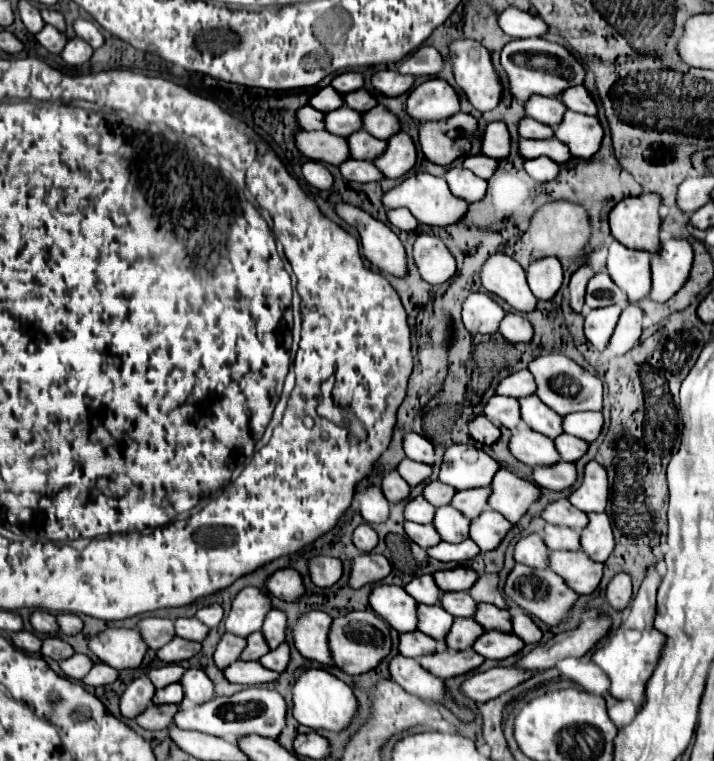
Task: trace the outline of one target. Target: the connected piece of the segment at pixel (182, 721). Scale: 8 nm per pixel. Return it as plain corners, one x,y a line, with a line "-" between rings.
250,686
230,698
212,698
204,704
180,704
174,714
174,724
184,730
200,730
204,734
220,736
224,740
234,740
244,734
260,734
266,738
278,738
280,730
286,722
286,702
276,690
268,690
262,686

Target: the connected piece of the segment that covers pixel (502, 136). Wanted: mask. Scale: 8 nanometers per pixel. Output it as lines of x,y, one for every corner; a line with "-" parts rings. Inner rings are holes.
490,122
480,132
480,152
490,158
506,158
510,152
510,134
504,122

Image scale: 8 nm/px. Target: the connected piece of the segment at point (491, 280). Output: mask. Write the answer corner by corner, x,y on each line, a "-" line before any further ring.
504,252
488,256
480,268
482,286
506,300
512,308
520,312
532,312
536,308
536,296
526,284
524,268

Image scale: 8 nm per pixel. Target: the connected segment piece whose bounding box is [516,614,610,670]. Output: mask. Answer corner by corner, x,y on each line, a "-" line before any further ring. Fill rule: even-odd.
610,614
604,620
582,620
576,630
560,632
552,636
548,642
534,646
528,654
518,660
518,668
522,670
546,670
554,668
558,660
566,656
582,656
590,652
608,632

